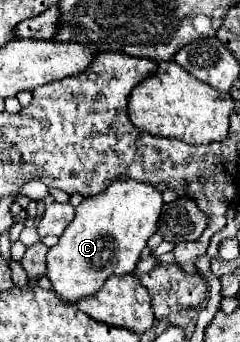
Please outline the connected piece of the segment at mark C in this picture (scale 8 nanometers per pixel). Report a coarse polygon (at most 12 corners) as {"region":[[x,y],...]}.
{"region":[[119,179],[83,199],[47,253],[65,305],[131,273],[161,193]]}

